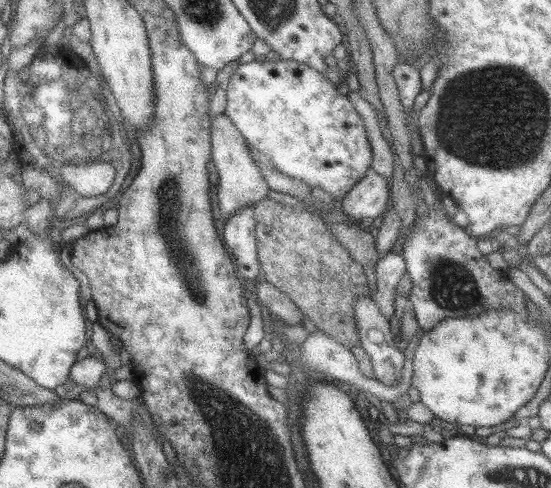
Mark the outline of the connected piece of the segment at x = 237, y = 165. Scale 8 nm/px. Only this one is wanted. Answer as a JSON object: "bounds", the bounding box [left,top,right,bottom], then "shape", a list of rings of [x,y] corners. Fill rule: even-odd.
{"bounds":[210,113,270,221],"shape":[[[224,113],[210,116],[210,159],[218,173],[217,207],[219,219],[223,221],[227,221],[233,213],[241,211],[243,207],[254,206],[259,199],[266,197],[270,189],[254,159],[250,157],[249,149],[249,145],[240,137]]]}

